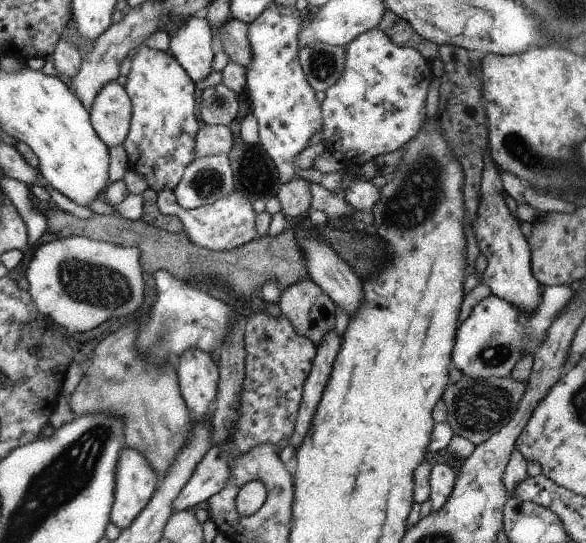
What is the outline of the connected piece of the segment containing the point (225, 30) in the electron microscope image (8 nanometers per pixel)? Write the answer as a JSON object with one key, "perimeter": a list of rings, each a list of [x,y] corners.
{"perimeter":[[[233,18],[229,22],[225,22],[223,28],[212,32],[216,49],[223,48],[223,52],[229,56],[229,61],[240,64],[246,70],[253,58],[248,32],[249,23],[240,22]]]}

